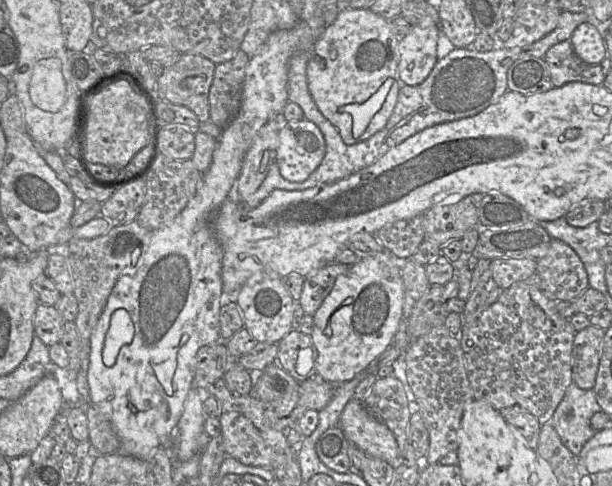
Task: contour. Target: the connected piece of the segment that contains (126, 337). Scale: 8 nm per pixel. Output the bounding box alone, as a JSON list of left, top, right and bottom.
[102,309,134,367]

